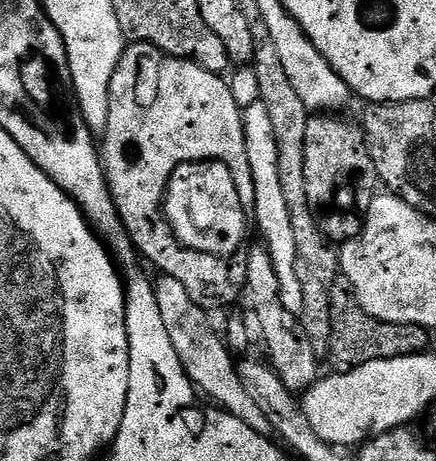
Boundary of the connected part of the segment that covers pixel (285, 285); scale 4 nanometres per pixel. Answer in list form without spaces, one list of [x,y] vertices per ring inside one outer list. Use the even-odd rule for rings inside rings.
[[[262,102],[250,105],[242,111],[244,116],[244,136],[246,137],[246,157],[250,161],[250,173],[254,177],[254,223],[264,230],[266,248],[273,259],[274,270],[278,275],[282,303],[290,313],[299,316],[303,309],[302,286],[298,281],[294,227],[291,224],[290,210],[282,193],[278,169],[278,141],[275,139],[270,112]]]

